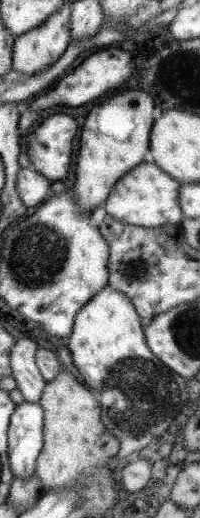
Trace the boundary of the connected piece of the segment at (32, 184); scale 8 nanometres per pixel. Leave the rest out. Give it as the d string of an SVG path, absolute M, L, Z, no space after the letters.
M18 168L18 174L16 174L16 191L20 202L32 211L34 205L38 205L38 203L42 203L46 199L50 183L48 179L42 177L34 169Z

